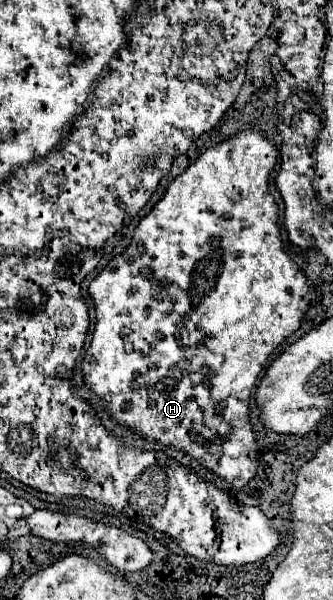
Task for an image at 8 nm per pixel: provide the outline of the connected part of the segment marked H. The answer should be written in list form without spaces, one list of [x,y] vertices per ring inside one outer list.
[[[242,129],[236,135],[216,143],[214,147],[206,149],[194,163],[186,167],[184,173],[180,173],[168,187],[162,199],[152,207],[152,211],[140,219],[134,241],[130,247],[124,249],[122,255],[114,257],[100,275],[94,277],[90,283],[90,295],[96,303],[96,327],[92,335],[92,343],[82,359],[82,373],[84,381],[90,385],[90,389],[104,397],[106,409],[112,413],[114,419],[118,419],[122,425],[132,427],[140,435],[160,441],[166,445],[174,445],[190,457],[198,459],[202,465],[206,465],[210,471],[214,471],[218,477],[224,477],[234,485],[234,489],[242,489],[254,475],[258,467],[258,459],[254,459],[252,465],[252,451],[258,451],[258,443],[254,437],[254,429],[250,423],[250,397],[252,387],[256,387],[256,381],[260,373],[264,371],[264,365],[268,357],[274,353],[274,349],[290,335],[294,333],[304,315],[310,309],[310,283],[304,275],[304,271],[292,261],[292,257],[284,251],[282,239],[280,239],[280,227],[278,227],[278,205],[268,189],[268,177],[278,163],[278,147],[266,137],[262,129]]]

